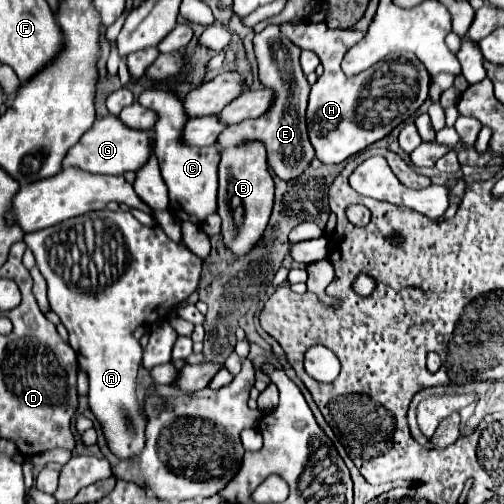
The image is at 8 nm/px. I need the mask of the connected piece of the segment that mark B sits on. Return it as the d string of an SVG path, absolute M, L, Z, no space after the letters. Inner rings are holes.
M264 146L226 148L220 160L220 188L218 188L218 216L222 218L222 240L234 256L246 256L262 240L274 206L274 180L268 172Z

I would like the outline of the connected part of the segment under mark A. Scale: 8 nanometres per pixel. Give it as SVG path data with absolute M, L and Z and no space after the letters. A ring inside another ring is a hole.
M102 210L102 212L92 212L92 214L86 214L86 216L72 218L72 220L64 220L56 226L24 234L24 242L34 252L38 268L48 282L50 308L60 316L60 322L68 330L68 342L78 356L78 366L80 366L80 370L84 370L88 374L90 410L96 416L96 420L100 422L100 428L102 428L102 434L106 438L106 444L108 444L110 452L116 454L120 460L128 460L128 458L138 456L142 452L144 444L146 444L146 436L144 436L146 416L144 416L144 410L140 408L138 396L136 396L136 386L138 386L136 384L136 374L138 374L140 360L142 360L142 348L140 348L138 340L134 338L134 330L142 324L154 324L162 318L166 320L170 316L170 306L176 306L176 304L188 300L188 296L196 290L196 286L200 282L202 260L198 256L194 256L190 250L186 250L184 246L172 242L158 226L154 226L154 228L144 226L130 212L120 212L120 210L118 212ZM90 218L92 220L94 218L104 220L106 234L108 232L110 234L120 234L120 242L122 242L122 248L118 248L120 252L110 252L110 256L116 256L114 262L122 264L122 274L118 276L120 286L110 284L110 286L106 286L104 290L98 290L98 292L82 290L82 288L70 284L70 272L72 272L72 266L74 266L72 252L70 252L72 238L78 238L78 232L86 228Z

